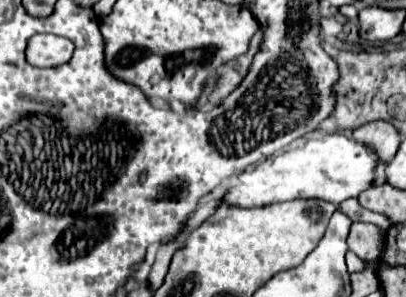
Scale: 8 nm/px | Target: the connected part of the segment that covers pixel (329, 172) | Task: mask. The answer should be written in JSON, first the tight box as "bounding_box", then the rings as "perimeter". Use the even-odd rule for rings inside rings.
{"bounding_box":[221,133,377,209],"perimeter":[[[333,133],[327,135],[323,141],[309,141],[305,147],[285,151],[277,157],[265,159],[253,171],[245,171],[239,177],[239,185],[227,189],[221,201],[239,209],[265,207],[271,203],[313,199],[313,197],[339,205],[341,201],[349,197],[357,197],[361,191],[371,187],[375,165],[377,165],[377,157],[369,147],[341,133]]]}

